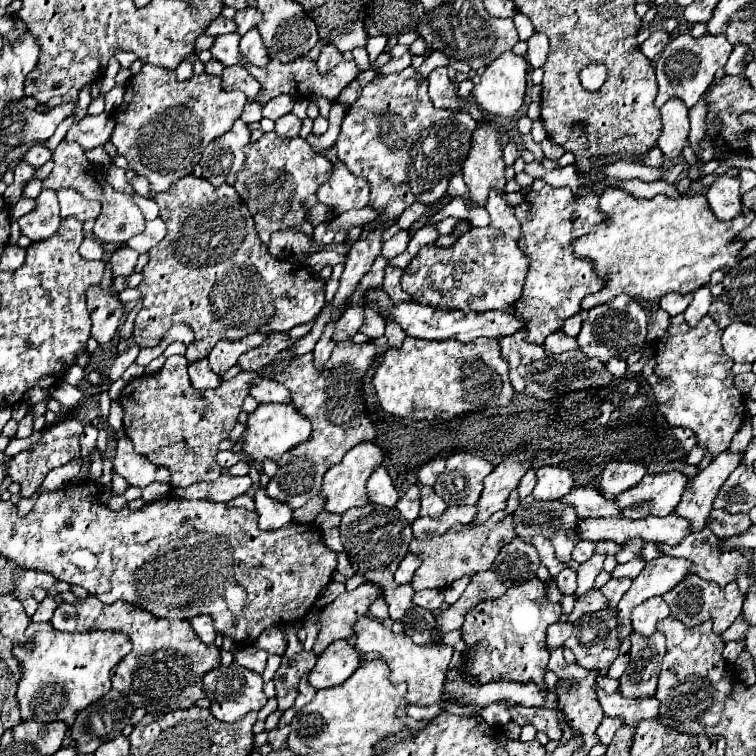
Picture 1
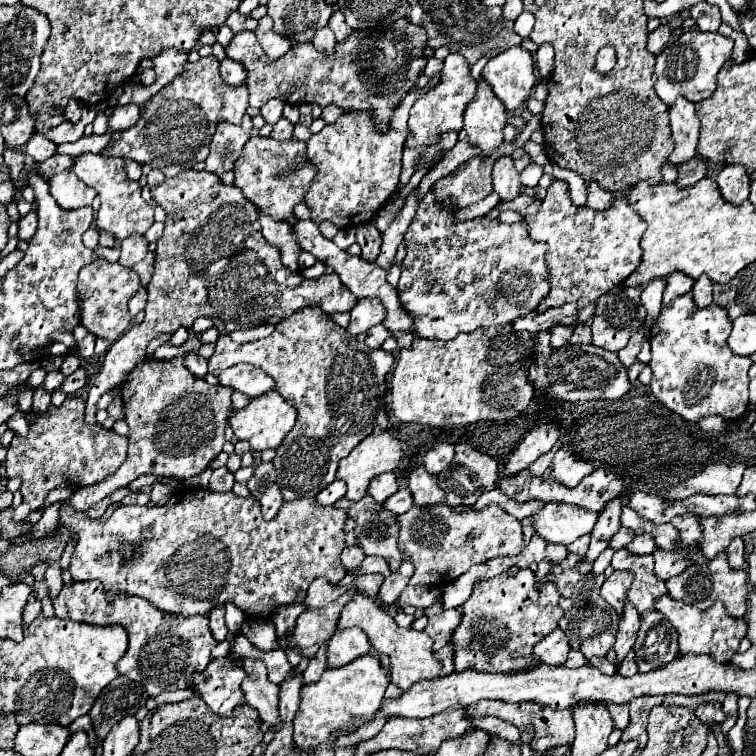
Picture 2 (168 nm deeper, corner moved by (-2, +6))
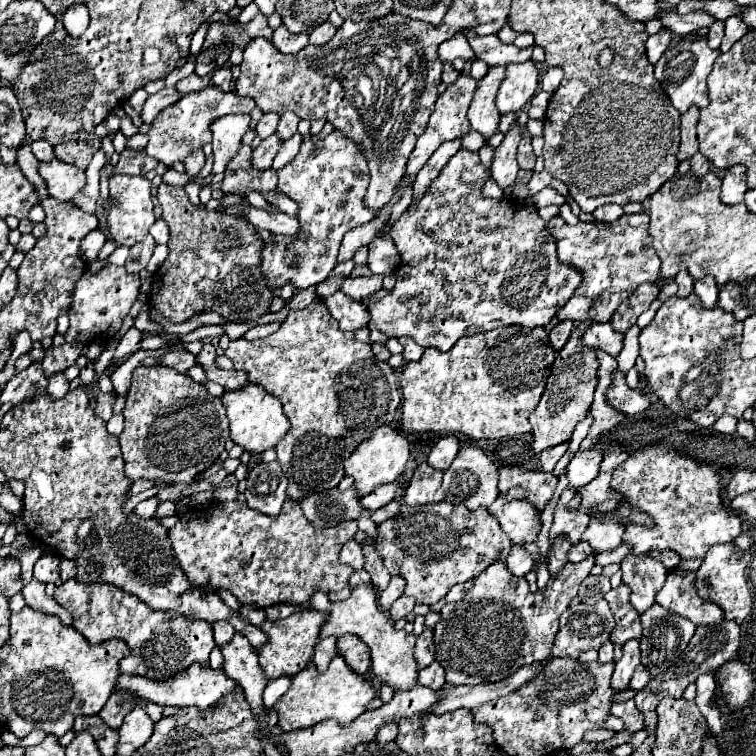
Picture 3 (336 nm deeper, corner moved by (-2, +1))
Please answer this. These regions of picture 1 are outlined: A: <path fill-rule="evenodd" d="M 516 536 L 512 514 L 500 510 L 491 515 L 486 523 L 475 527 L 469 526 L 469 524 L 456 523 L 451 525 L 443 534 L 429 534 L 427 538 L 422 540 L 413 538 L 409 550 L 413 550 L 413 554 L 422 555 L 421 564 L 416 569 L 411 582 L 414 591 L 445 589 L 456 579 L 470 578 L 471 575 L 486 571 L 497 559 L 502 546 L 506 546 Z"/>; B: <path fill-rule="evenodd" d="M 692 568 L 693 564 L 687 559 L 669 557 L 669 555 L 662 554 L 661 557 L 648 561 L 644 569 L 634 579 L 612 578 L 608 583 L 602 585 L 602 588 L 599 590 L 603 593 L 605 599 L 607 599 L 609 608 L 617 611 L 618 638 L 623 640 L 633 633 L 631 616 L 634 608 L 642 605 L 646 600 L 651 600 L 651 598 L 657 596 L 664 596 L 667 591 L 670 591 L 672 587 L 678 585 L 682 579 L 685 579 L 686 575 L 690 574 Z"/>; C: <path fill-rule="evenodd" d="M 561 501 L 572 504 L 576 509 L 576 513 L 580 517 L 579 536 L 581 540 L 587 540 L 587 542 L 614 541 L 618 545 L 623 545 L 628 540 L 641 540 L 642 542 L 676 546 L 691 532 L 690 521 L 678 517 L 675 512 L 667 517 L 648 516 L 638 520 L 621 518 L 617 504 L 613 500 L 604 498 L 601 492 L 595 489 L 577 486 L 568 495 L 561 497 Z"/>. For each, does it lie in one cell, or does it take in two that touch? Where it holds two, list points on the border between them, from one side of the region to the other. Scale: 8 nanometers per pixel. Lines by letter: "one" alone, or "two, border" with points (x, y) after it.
A: one
B: two, border (632, 579), (630, 586), (617, 602), (615, 609)
C: two, border (618, 516), (599, 517), (580, 518)

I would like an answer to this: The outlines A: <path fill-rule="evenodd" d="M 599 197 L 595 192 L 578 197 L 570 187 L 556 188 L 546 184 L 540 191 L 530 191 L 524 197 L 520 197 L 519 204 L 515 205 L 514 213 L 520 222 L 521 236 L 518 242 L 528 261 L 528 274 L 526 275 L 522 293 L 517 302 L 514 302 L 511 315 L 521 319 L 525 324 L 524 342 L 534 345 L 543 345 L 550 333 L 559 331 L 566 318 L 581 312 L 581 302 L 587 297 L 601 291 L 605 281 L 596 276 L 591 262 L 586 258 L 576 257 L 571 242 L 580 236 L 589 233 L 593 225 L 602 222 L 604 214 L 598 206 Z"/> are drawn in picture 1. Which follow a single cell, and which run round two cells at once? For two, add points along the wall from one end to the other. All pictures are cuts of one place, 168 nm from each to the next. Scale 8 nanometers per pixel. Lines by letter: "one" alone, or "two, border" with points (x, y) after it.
A: one

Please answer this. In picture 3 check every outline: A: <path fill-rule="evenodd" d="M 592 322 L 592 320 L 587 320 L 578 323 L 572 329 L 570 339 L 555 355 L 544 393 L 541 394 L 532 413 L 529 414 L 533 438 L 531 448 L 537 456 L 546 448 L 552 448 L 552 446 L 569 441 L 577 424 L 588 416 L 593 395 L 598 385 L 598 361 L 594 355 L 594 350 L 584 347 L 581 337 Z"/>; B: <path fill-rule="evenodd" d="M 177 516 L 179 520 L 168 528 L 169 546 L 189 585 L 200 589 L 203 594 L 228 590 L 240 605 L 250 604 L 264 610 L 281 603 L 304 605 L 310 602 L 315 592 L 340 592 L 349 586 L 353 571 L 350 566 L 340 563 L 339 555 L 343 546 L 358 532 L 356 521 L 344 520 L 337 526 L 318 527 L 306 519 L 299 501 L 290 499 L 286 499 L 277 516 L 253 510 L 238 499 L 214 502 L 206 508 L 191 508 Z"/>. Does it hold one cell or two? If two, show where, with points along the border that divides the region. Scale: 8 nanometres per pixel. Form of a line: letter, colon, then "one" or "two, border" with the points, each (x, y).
A: one
B: one

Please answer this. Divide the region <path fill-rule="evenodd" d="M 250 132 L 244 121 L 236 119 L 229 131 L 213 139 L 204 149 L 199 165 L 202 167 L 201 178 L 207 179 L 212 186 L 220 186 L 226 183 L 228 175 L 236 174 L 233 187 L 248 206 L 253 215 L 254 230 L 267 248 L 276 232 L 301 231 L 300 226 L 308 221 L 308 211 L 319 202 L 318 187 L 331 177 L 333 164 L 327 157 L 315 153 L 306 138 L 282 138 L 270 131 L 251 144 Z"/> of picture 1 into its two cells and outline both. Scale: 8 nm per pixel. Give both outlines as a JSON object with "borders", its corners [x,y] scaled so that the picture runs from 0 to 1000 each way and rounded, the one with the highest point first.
{"borders":[[[[317,156],[310,160],[307,169],[298,173],[267,201],[263,218],[267,234],[280,246],[299,242],[302,231],[313,230],[324,216],[325,198],[331,189],[332,172]]],[[[357,173],[329,192],[323,220],[311,231],[308,247],[335,284],[336,304],[349,328],[368,306],[398,306],[397,299],[407,292],[407,279],[422,267],[421,247],[438,234],[438,224],[440,217],[435,210],[417,202],[405,183],[373,183]]]]}

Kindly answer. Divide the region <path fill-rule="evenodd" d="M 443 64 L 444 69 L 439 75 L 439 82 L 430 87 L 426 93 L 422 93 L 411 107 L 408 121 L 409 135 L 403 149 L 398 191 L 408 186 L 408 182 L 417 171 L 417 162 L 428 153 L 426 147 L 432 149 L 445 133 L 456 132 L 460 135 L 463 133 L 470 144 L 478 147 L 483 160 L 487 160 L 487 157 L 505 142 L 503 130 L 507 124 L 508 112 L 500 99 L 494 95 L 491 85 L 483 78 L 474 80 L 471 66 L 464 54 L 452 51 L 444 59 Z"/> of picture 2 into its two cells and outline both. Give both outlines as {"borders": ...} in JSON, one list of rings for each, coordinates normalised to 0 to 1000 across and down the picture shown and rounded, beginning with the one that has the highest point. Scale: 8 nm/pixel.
{"borders":[[[[598,67],[587,78],[586,85],[587,91],[581,99],[581,108],[569,115],[563,123],[558,123],[544,142],[540,160],[541,179],[533,197],[526,253],[540,246],[540,241],[552,226],[552,214],[566,202],[563,194],[567,198],[571,197],[573,192],[577,192],[589,176],[603,175],[608,179],[612,176],[614,146],[630,123],[631,106],[624,102],[623,87],[614,71]]],[[[639,103],[631,106],[630,123],[614,146],[612,179],[632,194],[639,212],[668,188],[665,172],[671,156],[671,144],[653,126],[649,112]]]]}

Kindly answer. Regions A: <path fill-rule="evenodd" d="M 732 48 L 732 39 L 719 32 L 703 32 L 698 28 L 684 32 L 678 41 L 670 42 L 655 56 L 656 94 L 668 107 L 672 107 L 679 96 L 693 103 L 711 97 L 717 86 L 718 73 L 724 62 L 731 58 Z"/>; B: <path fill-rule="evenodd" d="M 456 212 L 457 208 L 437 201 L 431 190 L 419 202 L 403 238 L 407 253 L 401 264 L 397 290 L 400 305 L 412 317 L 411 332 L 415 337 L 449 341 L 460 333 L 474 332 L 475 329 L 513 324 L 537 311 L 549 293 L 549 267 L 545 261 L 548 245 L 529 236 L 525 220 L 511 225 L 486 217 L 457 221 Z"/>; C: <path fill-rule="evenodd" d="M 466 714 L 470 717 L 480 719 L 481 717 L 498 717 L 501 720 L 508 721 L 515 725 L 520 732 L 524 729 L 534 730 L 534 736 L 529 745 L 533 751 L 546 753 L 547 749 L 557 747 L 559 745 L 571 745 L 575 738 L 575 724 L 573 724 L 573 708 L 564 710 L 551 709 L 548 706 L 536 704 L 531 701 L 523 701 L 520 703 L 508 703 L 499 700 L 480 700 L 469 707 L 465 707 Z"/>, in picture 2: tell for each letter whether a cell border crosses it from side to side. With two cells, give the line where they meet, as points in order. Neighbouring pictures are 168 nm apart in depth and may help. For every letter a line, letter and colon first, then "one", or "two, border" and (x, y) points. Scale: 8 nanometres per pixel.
A: one
B: one
C: one

